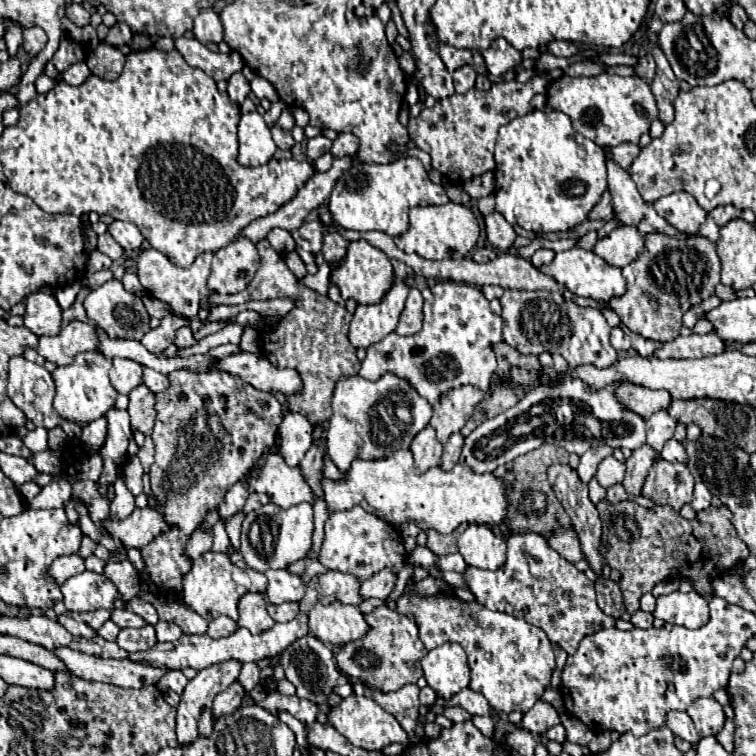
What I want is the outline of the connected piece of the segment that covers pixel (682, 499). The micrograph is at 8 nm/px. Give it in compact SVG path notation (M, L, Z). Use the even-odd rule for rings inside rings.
M656 460L646 476L642 496L656 504L668 504L680 510L684 504L692 502L694 478L686 464L672 464L666 460Z

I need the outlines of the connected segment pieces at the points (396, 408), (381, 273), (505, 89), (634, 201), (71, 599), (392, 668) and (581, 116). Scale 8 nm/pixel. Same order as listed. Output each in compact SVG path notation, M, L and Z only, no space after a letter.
M394 374L382 376L378 382L360 376L342 378L332 398L332 418L328 422L326 448L338 470L350 470L354 458L386 458L396 450L410 448L414 436L430 422L430 404L416 390Z
M358 240L348 244L348 254L338 268L332 270L330 280L340 288L344 300L354 298L358 304L378 304L394 284L394 270L390 258L380 248L368 244L366 240Z
M496 82L488 92L476 88L466 94L452 94L452 98L438 100L434 108L424 108L408 122L408 132L420 150L432 156L432 166L454 182L466 182L488 170L494 170L494 146L498 128L510 120L532 112L530 100L534 96L532 82Z
M606 152L606 160L608 160L608 192L612 194L614 220L618 220L618 226L636 226L638 232L646 234L660 232L670 234L674 238L688 238L688 234L680 234L680 230L676 230L668 220L660 218L650 202L642 200L630 174L612 160L610 152Z
M88 572L76 574L62 584L64 604L72 612L88 612L98 608L122 608L124 602L118 598L118 590L104 574Z
M386 606L376 608L364 618L370 626L368 634L356 642L342 646L342 650L336 654L340 672L350 680L362 680L370 688L380 692L392 692L406 684L416 684L418 678L422 678L420 660L428 654L428 650L418 638L418 626L410 618Z
M608 72L596 78L562 76L548 84L546 102L552 110L570 116L574 130L602 148L614 148L622 142L636 144L650 130L652 120L658 118L654 94L642 78L622 78Z

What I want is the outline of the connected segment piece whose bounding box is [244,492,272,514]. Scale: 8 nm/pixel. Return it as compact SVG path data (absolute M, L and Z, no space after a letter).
M252 492L250 496L248 496L248 502L246 502L246 506L244 506L244 512L248 514L250 510L256 510L256 508L260 508L260 506L264 506L264 504L268 504L272 498L268 498L268 494L256 494L256 492Z

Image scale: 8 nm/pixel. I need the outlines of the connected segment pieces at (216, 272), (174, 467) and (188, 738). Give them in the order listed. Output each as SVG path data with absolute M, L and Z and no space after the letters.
M240 238L220 248L212 260L208 288L218 294L236 294L248 286L260 266L256 244Z
M210 368L210 372L176 370L168 374L168 380L168 390L156 394L156 422L152 430L156 456L150 468L152 498L156 500L154 510L168 522L168 530L164 530L160 538L154 538L148 546L144 546L144 550L140 550L144 560L144 570L140 576L146 576L148 582L156 586L158 596L182 596L182 578L192 566L192 560L184 558L184 546L188 538L198 526L202 526L208 512L218 510L226 492L252 470L262 452L274 446L284 414L280 402L272 394L256 390L242 378L216 368Z
M228 660L200 670L184 688L176 706L176 738L180 746L188 746L198 738L198 718L204 708L212 706L216 694L224 692L240 674L242 664Z

